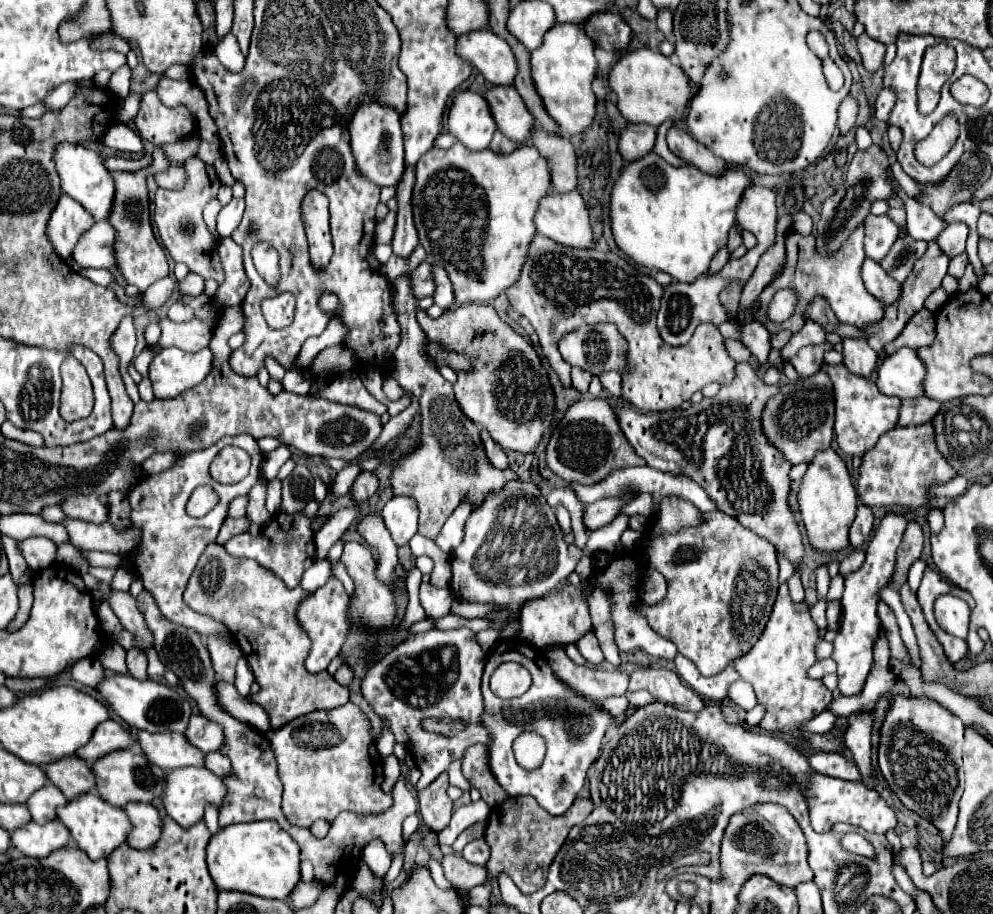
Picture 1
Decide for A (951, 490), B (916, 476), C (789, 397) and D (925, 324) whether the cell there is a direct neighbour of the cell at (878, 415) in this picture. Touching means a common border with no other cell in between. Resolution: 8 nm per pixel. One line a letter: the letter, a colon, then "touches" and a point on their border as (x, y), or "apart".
A: apart
B: touches (878, 439)
C: touches (834, 399)
D: apart

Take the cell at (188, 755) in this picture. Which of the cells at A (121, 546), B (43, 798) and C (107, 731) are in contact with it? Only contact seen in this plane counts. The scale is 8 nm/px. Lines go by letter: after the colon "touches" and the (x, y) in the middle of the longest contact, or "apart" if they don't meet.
A: apart
B: apart
C: touches (135, 736)

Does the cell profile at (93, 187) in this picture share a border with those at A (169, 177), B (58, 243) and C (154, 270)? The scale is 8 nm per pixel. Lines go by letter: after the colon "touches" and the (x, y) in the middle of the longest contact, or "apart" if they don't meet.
A: apart
B: touches (79, 203)
C: touches (113, 195)

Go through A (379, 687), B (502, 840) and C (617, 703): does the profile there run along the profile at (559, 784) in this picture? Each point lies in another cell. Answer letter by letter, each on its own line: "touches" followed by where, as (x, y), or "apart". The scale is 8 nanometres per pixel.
A: touches (482, 702)
B: touches (542, 806)
C: touches (605, 710)

